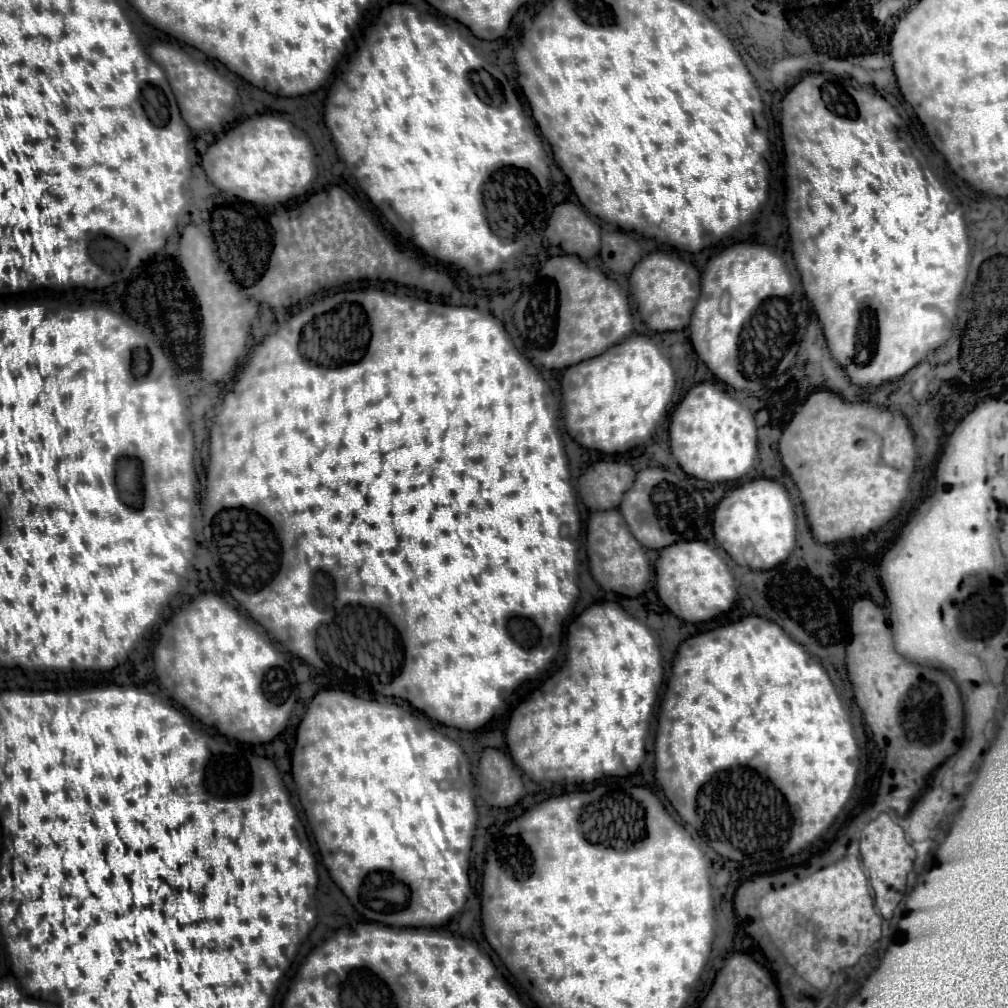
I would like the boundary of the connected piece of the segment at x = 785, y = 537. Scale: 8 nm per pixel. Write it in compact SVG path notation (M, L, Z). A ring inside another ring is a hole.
M752 479L730 491L714 509L714 537L716 543L738 563L750 569L772 569L784 563L796 545L796 517L790 497L776 479Z

